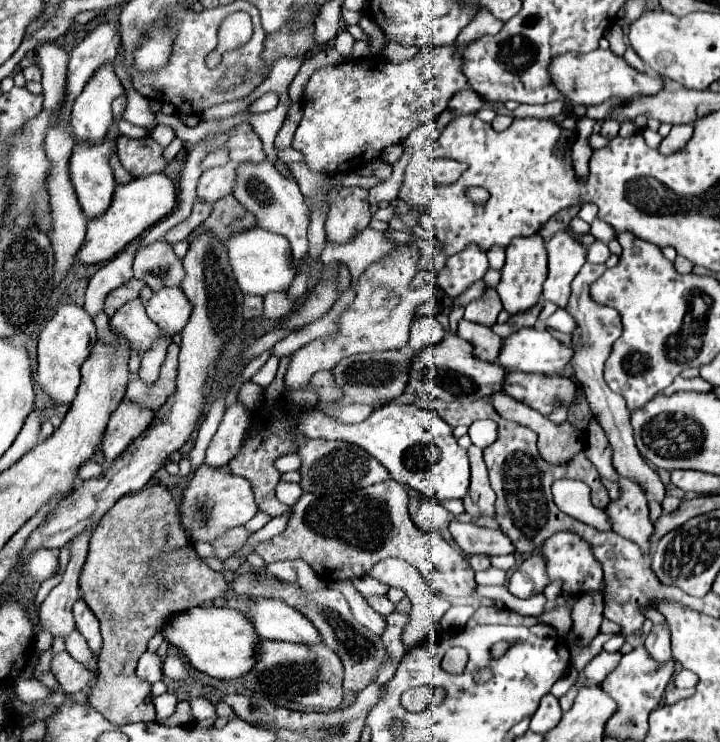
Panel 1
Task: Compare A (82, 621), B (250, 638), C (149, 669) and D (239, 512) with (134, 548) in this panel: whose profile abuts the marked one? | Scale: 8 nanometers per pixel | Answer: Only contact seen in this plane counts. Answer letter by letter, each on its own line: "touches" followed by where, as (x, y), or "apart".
A: touches (97, 620)
B: touches (176, 614)
C: touches (135, 670)
D: touches (181, 525)

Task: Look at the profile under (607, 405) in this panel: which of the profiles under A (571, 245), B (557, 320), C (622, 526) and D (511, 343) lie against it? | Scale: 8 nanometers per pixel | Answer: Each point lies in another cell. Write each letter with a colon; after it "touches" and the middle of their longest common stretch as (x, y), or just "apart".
A: touches (570, 284)
B: touches (572, 317)
C: touches (637, 484)
D: touches (572, 353)

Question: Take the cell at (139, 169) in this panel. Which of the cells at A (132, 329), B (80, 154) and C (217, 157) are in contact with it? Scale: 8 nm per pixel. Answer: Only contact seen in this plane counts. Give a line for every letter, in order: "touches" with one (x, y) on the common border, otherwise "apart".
A: apart
B: touches (115, 142)
C: apart

